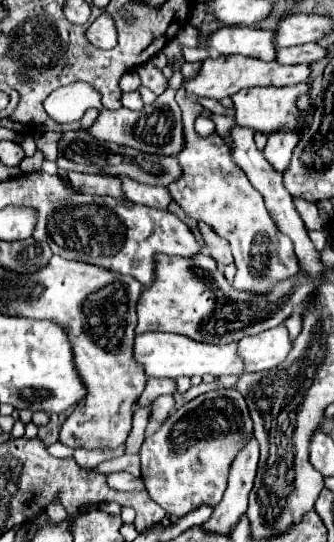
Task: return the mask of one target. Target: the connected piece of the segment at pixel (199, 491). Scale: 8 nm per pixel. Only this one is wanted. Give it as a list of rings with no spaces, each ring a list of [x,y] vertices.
[[[220,387],[178,407],[140,447],[142,479],[152,501],[178,517],[200,505],[216,507],[226,489],[230,465],[252,435],[252,417],[236,389]]]

